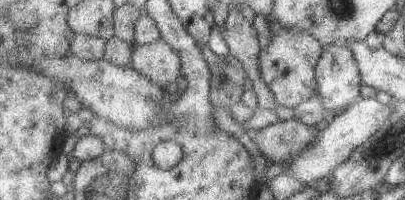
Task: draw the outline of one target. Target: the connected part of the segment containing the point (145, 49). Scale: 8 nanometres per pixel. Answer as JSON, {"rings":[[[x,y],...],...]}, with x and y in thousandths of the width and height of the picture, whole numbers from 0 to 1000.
{"rings":[[[405,195],[383,220],[331,230],[326,340],[358,370],[388,430],[415,450],[454,375],[447,270]]]}

